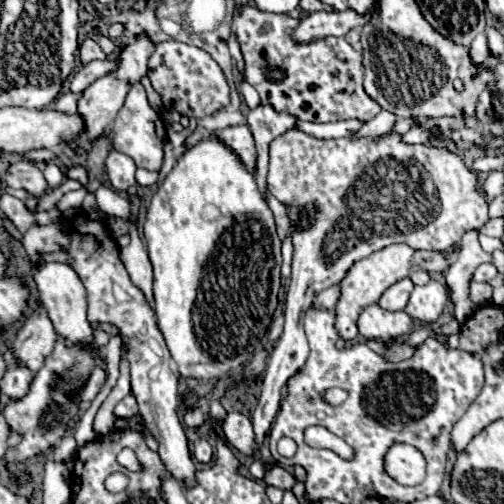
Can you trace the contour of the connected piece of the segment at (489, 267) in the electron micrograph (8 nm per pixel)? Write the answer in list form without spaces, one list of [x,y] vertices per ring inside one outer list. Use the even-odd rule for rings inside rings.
[[[482,263],[476,273],[474,273],[474,281],[490,281],[492,277],[496,277],[496,267],[492,263]]]

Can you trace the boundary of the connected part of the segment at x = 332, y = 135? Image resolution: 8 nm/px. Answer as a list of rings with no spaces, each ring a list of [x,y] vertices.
[[[298,121],[298,129],[306,131],[308,135],[320,137],[320,139],[338,139],[338,137],[348,137],[352,131],[358,131],[362,127],[360,121],[336,121],[336,123],[308,123],[308,121]]]

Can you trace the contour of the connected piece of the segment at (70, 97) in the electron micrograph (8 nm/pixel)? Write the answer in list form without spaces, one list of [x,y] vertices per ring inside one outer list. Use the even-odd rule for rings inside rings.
[[[74,93],[60,95],[60,97],[54,101],[54,109],[60,111],[60,113],[76,113],[78,97],[80,97],[80,95],[74,95]]]

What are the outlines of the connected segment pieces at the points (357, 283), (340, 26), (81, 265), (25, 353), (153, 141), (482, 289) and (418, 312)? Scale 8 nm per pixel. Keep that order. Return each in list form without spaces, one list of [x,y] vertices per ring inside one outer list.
[[[388,245],[376,253],[372,253],[370,257],[358,261],[350,271],[348,275],[340,281],[340,287],[342,287],[342,297],[336,305],[336,327],[340,331],[340,337],[346,339],[346,341],[352,341],[356,335],[358,335],[358,329],[356,329],[356,319],[360,315],[360,311],[372,303],[378,303],[380,295],[390,287],[394,285],[396,281],[404,279],[410,275],[412,271],[412,257],[414,257],[414,249],[410,245]]]
[[[354,11],[344,13],[310,13],[300,19],[298,27],[292,31],[292,41],[306,45],[308,41],[318,41],[320,37],[342,37],[356,25],[364,25],[370,19],[370,13],[356,15]]]
[[[80,213],[70,225],[70,247],[68,253],[74,257],[72,269],[78,273],[80,281],[88,293],[88,321],[92,325],[98,323],[114,323],[122,339],[130,345],[128,347],[128,361],[132,369],[132,393],[140,405],[140,415],[144,417],[146,425],[154,433],[160,449],[158,455],[164,461],[168,473],[180,483],[184,491],[196,485],[196,465],[190,457],[186,435],[182,423],[178,419],[178,395],[176,385],[178,379],[172,369],[172,357],[168,353],[166,341],[156,325],[154,311],[146,305],[144,295],[138,287],[132,285],[116,247],[116,235],[128,233],[128,225],[122,219],[108,217],[106,221],[88,221],[84,213]]]
[[[42,301],[32,311],[32,315],[26,317],[22,327],[18,329],[18,335],[12,343],[14,355],[30,369],[38,371],[42,367],[42,361],[46,355],[52,353],[56,343],[56,331],[48,317],[48,311],[44,309]]]
[[[142,83],[130,85],[126,103],[118,113],[118,119],[114,121],[114,127],[110,129],[108,139],[112,141],[112,147],[116,151],[126,153],[128,157],[132,157],[136,167],[142,167],[142,169],[148,169],[148,171],[158,171],[162,167],[162,159],[164,159],[164,151],[162,151],[164,124],[160,119],[160,115],[150,107]]]
[[[470,283],[470,301],[482,305],[492,299],[492,287],[488,283]]]
[[[432,279],[428,285],[414,287],[406,313],[418,321],[434,323],[442,315],[448,301],[450,301],[450,295],[446,285]]]

